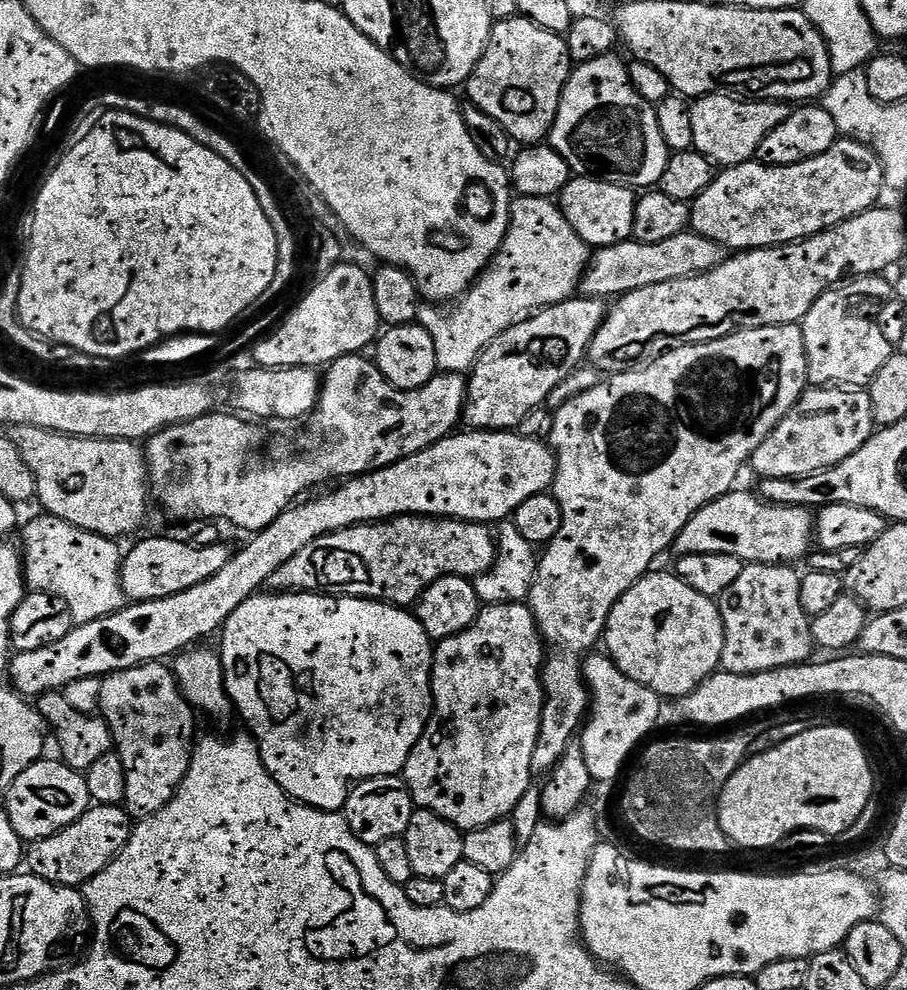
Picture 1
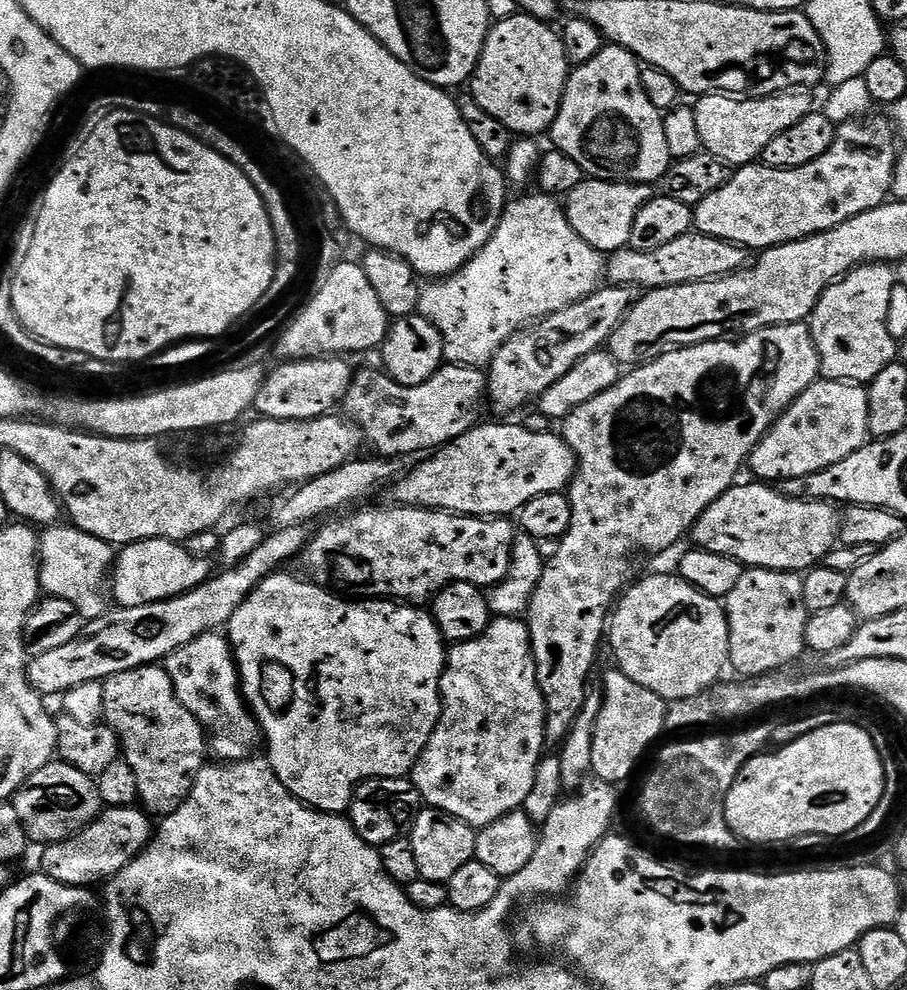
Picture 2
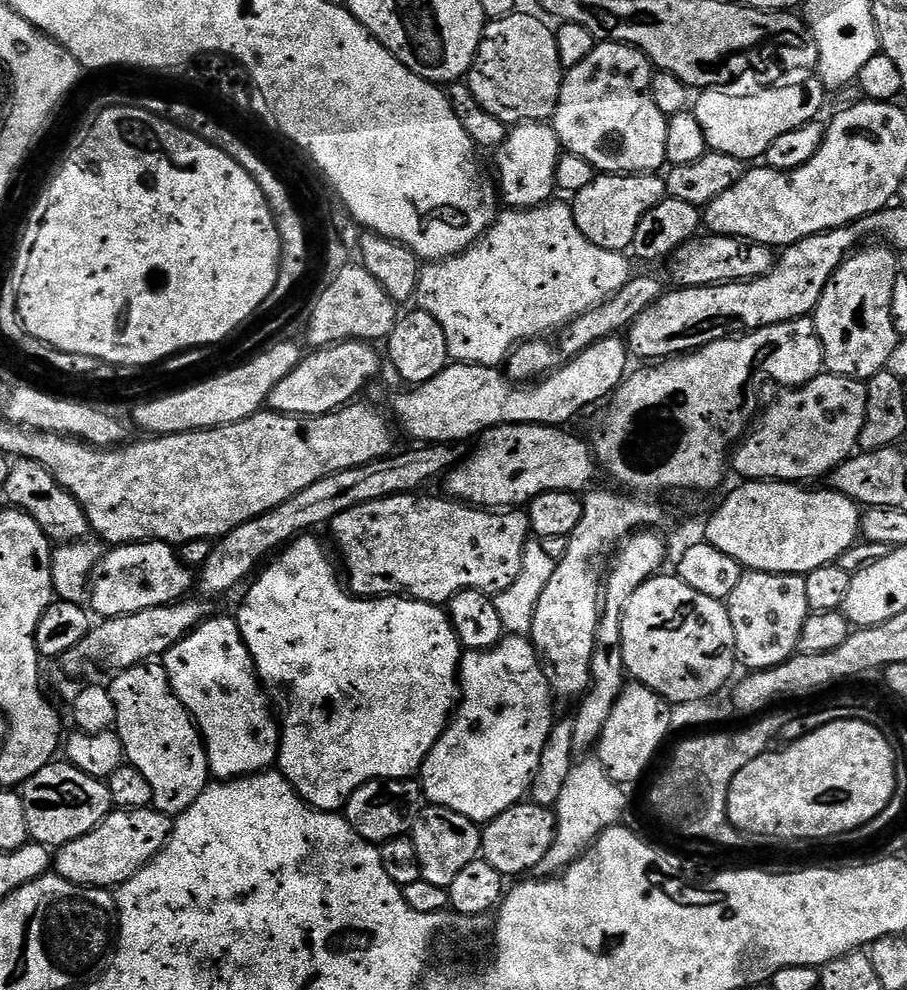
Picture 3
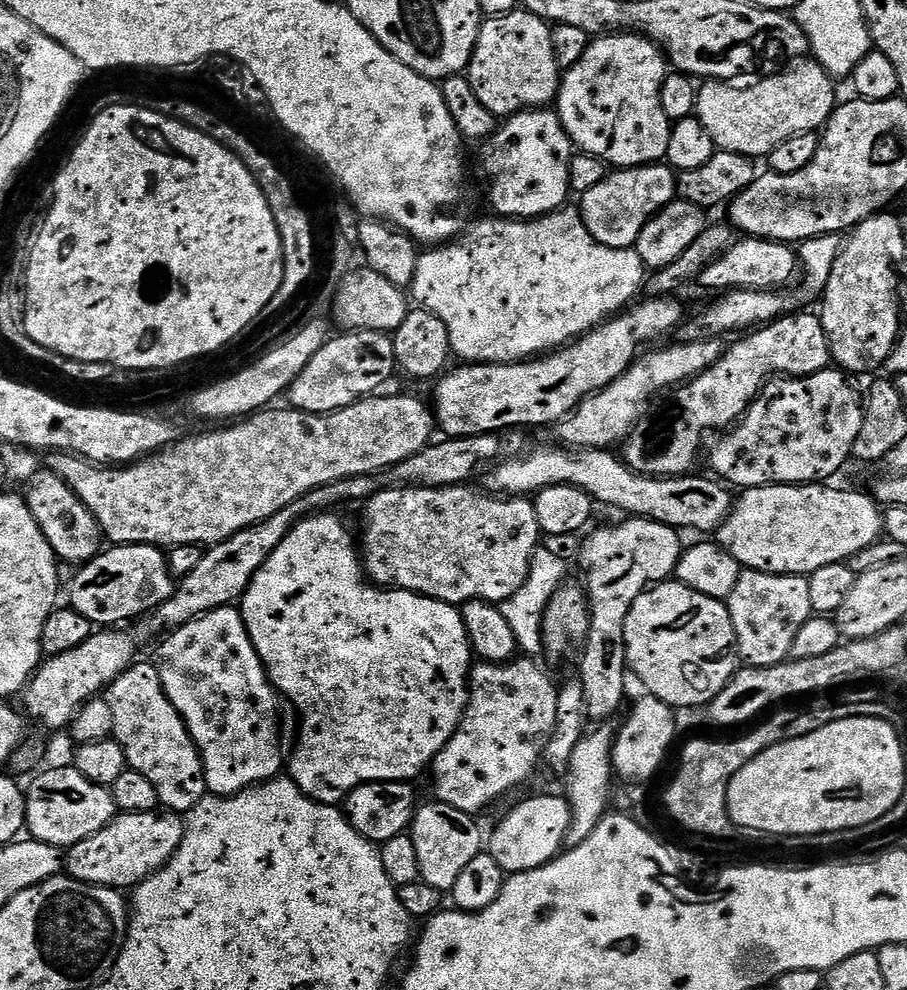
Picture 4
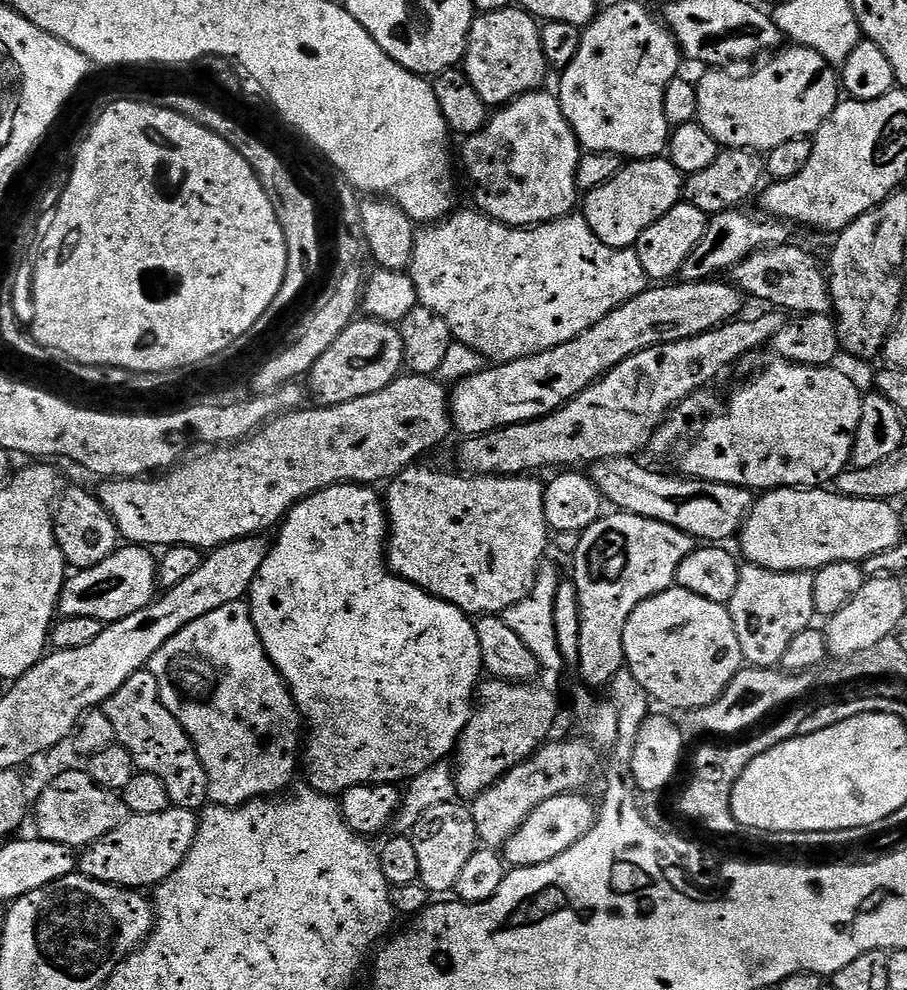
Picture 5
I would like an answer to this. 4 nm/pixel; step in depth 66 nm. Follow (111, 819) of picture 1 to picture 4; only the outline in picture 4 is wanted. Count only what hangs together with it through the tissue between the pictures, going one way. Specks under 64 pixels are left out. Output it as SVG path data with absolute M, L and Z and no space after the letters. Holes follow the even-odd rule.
M167 810L154 812L120 812L98 834L90 834L90 838L82 838L82 842L73 844L66 852L66 872L73 880L83 884L93 884L103 888L132 890L146 878L160 872L168 865L170 858L182 846L185 817Z

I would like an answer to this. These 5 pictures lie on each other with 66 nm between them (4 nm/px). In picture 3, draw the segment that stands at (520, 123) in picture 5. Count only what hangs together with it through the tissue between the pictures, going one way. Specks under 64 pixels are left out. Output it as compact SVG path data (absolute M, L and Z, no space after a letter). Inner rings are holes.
M551 123L515 125L502 142L502 146L494 152L494 176L498 181L501 201L512 210L537 208L540 204L549 203L557 191L556 163L560 161L561 155L560 139Z

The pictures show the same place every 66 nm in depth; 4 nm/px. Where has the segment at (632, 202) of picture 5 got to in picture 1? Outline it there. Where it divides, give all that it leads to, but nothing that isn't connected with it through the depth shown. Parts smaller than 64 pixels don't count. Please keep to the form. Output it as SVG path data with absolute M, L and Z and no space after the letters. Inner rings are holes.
M576 176L560 191L558 203L566 222L593 249L605 248L632 239L634 210L638 196L631 188L597 180L595 176Z

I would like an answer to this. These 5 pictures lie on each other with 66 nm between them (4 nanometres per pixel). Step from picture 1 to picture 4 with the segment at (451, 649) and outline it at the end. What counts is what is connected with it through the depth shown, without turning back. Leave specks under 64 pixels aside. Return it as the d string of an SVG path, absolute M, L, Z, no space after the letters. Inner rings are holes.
M516 658L506 664L480 662L470 673L468 709L460 719L455 734L430 765L430 777L436 787L435 799L442 804L480 814L487 804L516 788L540 764L550 735L550 698L548 702L548 676L532 658Z

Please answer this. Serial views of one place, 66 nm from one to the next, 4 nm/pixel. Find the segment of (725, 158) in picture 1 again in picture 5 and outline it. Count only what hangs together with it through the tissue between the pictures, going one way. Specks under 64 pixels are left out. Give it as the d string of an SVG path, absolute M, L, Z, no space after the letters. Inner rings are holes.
M788 46L765 60L768 61L749 76L708 70L696 84L696 120L724 148L746 148L766 154L781 142L790 142L790 138L815 137L842 99L841 77L822 54Z

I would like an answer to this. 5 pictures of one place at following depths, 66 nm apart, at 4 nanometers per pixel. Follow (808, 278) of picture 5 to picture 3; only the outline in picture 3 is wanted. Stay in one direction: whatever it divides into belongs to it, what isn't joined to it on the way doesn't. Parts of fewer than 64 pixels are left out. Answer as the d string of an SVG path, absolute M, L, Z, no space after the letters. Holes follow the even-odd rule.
M700 234L687 240L678 250L667 257L668 272L672 275L673 285L681 288L705 288L715 284L738 284L757 280L767 276L774 263L774 252L769 245L759 244L753 240L740 240L737 236L717 236L715 234Z

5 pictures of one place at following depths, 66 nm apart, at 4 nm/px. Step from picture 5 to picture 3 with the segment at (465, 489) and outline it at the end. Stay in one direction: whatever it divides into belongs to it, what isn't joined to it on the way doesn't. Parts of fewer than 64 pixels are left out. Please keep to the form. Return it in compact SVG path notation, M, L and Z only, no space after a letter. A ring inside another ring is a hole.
M405 494L391 496L338 514L330 525L336 548L348 567L348 584L361 598L403 596L437 606L447 605L462 590L495 594L513 585L522 570L522 554L530 539L524 510L489 510L440 496Z

